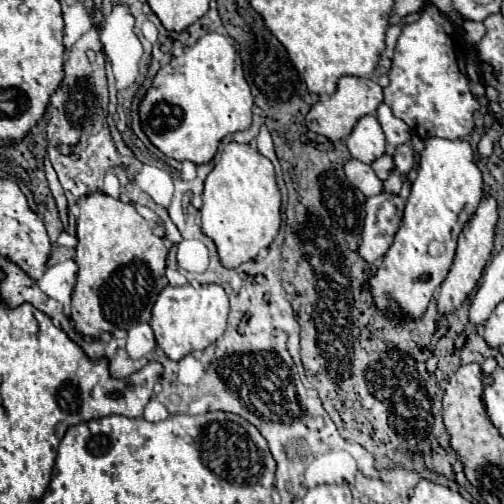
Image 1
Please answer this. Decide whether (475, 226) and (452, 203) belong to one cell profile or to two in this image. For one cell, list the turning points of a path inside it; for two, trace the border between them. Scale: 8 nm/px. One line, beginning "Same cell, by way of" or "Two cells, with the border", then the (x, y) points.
Two cells, with the border (435, 295), (438, 287), (443, 283), (453, 265), (459, 234), (465, 222), (475, 213), (485, 192)

